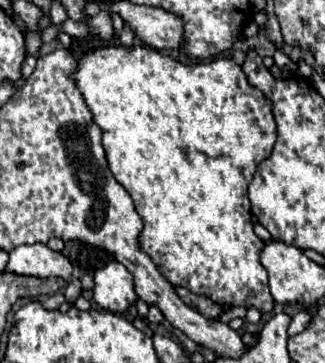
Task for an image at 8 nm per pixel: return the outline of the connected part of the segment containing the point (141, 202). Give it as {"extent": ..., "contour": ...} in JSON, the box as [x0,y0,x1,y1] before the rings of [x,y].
{"extent":[72,45,276,313],"contour":[[[104,45],[100,49],[94,49],[78,61],[78,71],[72,75],[76,79],[76,85],[90,107],[94,115],[94,123],[100,125],[102,133],[102,145],[106,151],[108,165],[116,177],[116,181],[130,193],[138,215],[144,221],[144,231],[140,235],[142,251],[148,253],[158,267],[158,271],[178,287],[186,287],[192,293],[206,295],[218,305],[226,307],[256,307],[260,313],[272,313],[274,311],[274,299],[268,289],[268,273],[260,265],[260,253],[264,249],[264,241],[254,233],[252,215],[250,215],[250,201],[248,201],[248,185],[260,165],[260,161],[268,159],[272,155],[272,149],[276,145],[276,121],[272,115],[272,101],[266,99],[266,95],[252,87],[242,71],[240,65],[236,65],[232,59],[214,59],[210,63],[198,63],[198,65],[182,65],[174,61],[172,57],[162,57],[150,47],[122,47],[122,45]]]}

